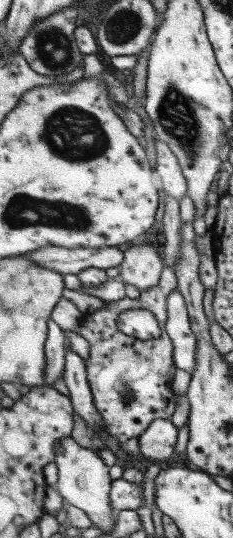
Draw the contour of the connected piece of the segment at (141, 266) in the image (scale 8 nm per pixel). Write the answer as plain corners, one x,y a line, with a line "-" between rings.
143,243
138,246
132,246
125,251
125,259
118,268
119,279
124,284
135,286
140,292
146,289
156,288
163,278
163,270
166,267
163,258
162,248
156,243

